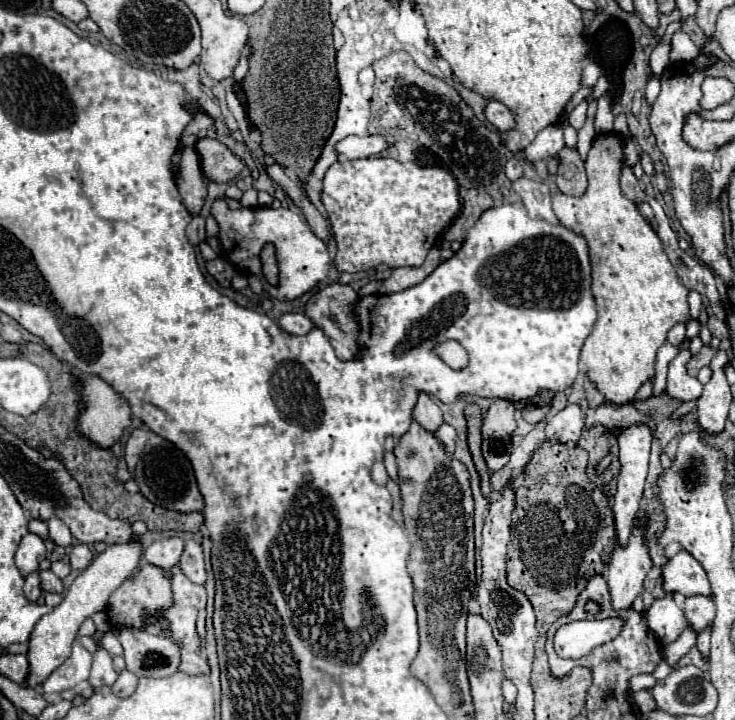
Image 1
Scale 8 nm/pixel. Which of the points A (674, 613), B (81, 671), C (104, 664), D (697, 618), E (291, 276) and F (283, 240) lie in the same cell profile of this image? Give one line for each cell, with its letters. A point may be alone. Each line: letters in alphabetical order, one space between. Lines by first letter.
A
B
C
D
E F

